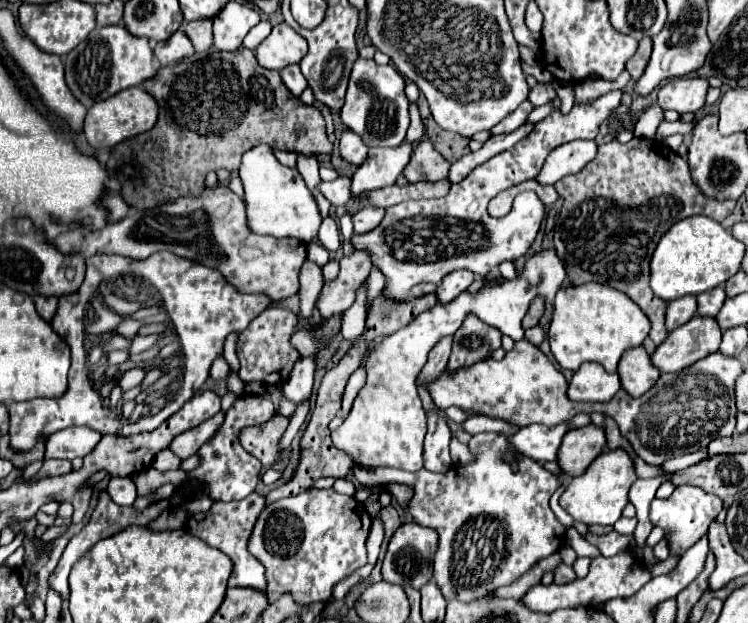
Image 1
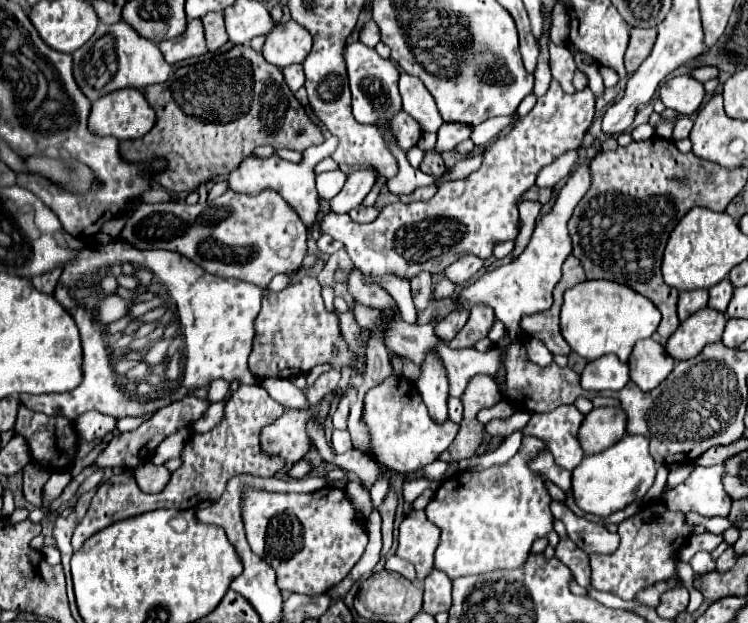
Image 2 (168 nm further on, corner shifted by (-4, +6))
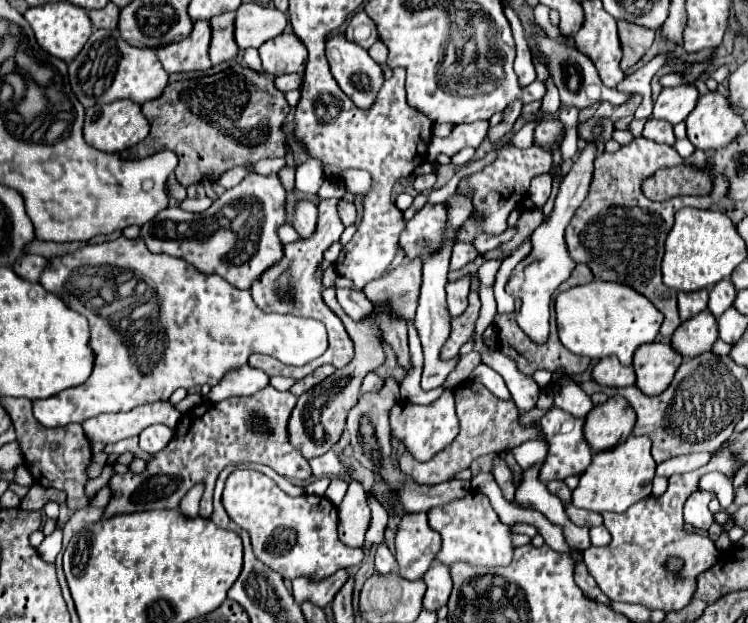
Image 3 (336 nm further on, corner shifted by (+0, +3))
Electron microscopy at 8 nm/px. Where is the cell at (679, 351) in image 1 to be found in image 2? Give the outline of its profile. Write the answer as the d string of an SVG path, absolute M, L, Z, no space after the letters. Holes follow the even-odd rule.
M713 308L697 310L671 334L665 344L667 354L673 360L695 358L707 344L721 340L725 322L727 318L723 312L717 312Z

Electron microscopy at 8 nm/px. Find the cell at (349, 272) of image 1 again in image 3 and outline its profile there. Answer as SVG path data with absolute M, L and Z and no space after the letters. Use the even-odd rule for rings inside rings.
M387 307L377 311L381 319L381 329L383 329L383 339L391 345L391 349L397 355L399 365L409 371L411 369L411 355L409 355L409 345L407 345L407 323L403 319L393 319L387 313Z

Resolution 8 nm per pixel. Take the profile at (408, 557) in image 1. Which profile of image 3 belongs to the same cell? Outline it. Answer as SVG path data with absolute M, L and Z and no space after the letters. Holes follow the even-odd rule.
M427 513L405 515L397 529L395 547L399 575L405 579L421 579L441 549L441 537L427 527Z

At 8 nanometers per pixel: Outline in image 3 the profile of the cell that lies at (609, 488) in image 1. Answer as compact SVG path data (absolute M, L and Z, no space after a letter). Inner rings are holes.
M629 437L625 443L609 449L599 451L593 455L591 467L581 475L579 485L573 489L573 503L581 509L589 511L615 511L623 513L633 503L651 495L651 481L655 477L657 463L651 457L651 439L649 437Z

